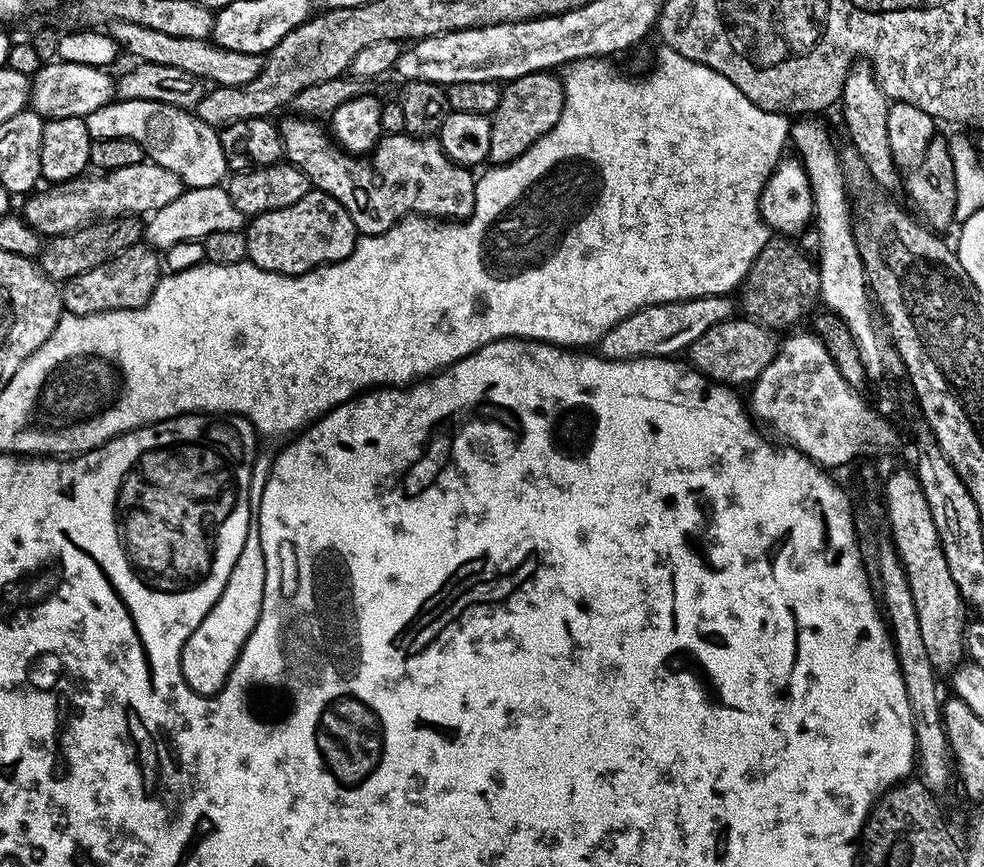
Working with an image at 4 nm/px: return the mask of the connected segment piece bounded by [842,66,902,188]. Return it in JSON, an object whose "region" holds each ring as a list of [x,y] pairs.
{"region":[[[853,67],[848,73],[844,83],[844,95],[842,107],[844,106],[844,124],[848,127],[851,147],[856,148],[862,156],[869,177],[877,180],[884,188],[892,188],[902,180],[901,169],[896,167],[894,158],[890,154],[890,134],[886,134],[886,118],[890,101],[884,95],[875,76],[872,75],[871,67]]]}

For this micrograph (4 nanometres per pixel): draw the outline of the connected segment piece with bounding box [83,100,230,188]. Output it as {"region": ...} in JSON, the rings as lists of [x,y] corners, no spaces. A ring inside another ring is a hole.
{"region":[[[126,100],[113,102],[83,117],[93,140],[130,138],[142,146],[145,157],[166,170],[174,170],[189,188],[215,188],[225,183],[229,175],[228,155],[220,141],[220,132],[202,122],[187,108],[162,102]]]}

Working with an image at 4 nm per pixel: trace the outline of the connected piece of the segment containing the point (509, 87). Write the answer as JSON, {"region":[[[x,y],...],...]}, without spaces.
{"region":[[[551,71],[526,74],[517,80],[507,81],[507,83],[503,85],[500,101],[496,108],[490,113],[492,133],[490,134],[490,154],[488,155],[488,160],[491,161],[493,165],[509,164],[511,160],[516,160],[522,154],[526,154],[526,150],[530,150],[530,146],[534,146],[534,142],[538,142],[538,138],[542,138],[560,121],[563,105],[563,79]]]}

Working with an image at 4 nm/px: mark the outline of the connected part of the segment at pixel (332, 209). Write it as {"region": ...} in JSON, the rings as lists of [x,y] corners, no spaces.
{"region":[[[315,190],[294,202],[294,206],[251,217],[246,235],[248,259],[262,270],[283,276],[301,276],[311,268],[323,268],[325,264],[338,262],[352,253],[358,239],[354,222],[344,207],[330,198],[330,194]]]}

